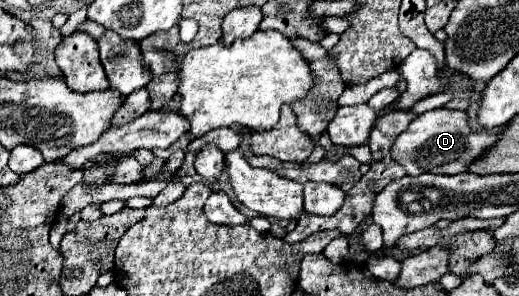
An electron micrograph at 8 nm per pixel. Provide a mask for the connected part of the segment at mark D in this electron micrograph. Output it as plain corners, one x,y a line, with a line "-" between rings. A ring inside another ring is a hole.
437,108
417,116
409,128
397,136
391,148
393,160
397,160
409,176
419,176
425,172
431,174
461,174
481,158
489,148
499,140
499,132
493,130
473,130
467,122
467,112

